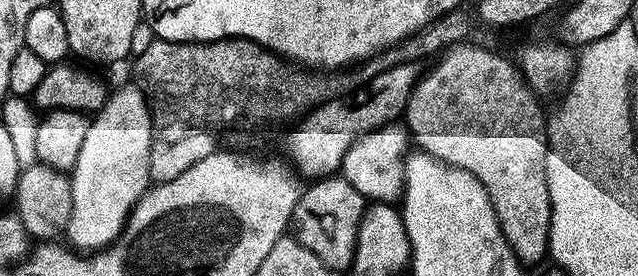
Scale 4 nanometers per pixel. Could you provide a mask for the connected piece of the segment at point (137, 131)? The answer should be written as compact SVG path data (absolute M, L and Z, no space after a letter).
M139 85L112 90L103 107L88 122L77 165L69 172L73 209L65 239L74 250L94 253L110 247L122 235L131 210L149 187L151 133L153 124L149 100Z

